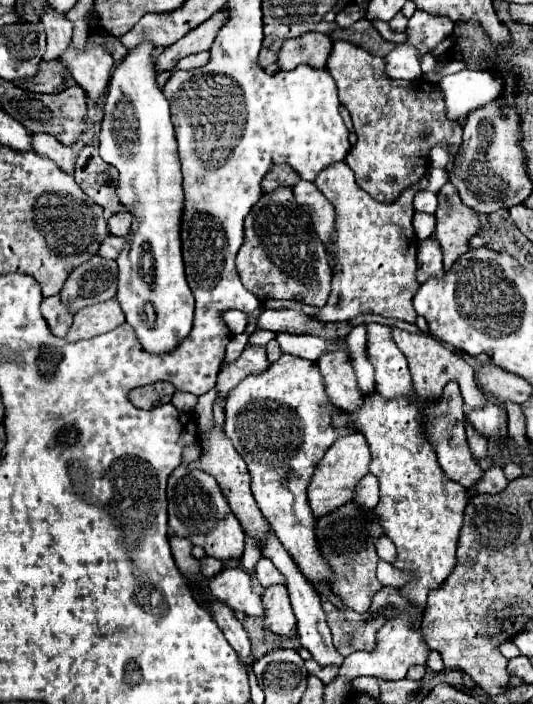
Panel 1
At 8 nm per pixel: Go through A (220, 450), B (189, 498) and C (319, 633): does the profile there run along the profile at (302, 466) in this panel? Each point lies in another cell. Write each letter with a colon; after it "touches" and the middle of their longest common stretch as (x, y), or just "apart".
A: touches (250, 478)
B: apart
C: touches (296, 564)

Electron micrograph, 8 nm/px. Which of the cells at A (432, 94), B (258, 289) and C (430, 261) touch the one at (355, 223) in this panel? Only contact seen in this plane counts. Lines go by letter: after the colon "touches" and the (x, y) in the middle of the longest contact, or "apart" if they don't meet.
A: touches (371, 195)
B: touches (331, 278)
C: touches (417, 264)

